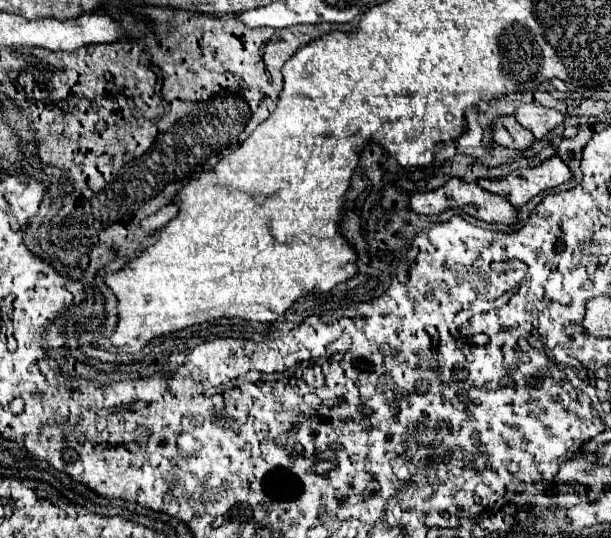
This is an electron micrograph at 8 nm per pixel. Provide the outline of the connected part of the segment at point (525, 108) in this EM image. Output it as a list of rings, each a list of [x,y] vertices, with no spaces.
[[[522,105],[518,107],[516,115],[518,123],[532,131],[532,135],[536,139],[544,139],[554,127],[562,125],[566,115],[562,115],[560,111],[554,111],[554,109],[546,109],[546,107],[540,107],[540,105]]]

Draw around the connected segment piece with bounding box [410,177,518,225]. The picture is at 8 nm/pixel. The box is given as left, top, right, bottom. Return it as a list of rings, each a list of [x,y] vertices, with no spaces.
[[[456,177],[450,179],[444,187],[436,189],[436,191],[414,193],[410,197],[410,207],[416,213],[422,213],[422,215],[438,215],[438,213],[442,213],[446,209],[462,209],[470,217],[476,217],[476,219],[482,219],[482,221],[488,221],[488,223],[498,223],[498,225],[514,225],[514,223],[518,223],[518,211],[504,197],[488,193],[482,187],[478,187],[476,183],[466,183],[466,181],[460,181]]]

